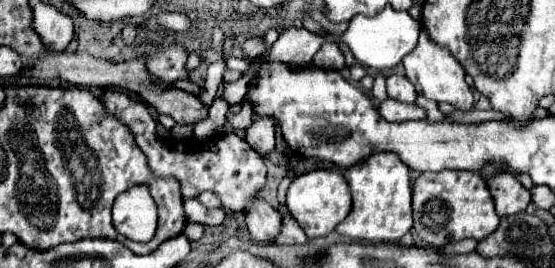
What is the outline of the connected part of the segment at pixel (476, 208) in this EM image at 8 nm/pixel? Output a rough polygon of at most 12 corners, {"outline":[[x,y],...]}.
{"outline":[[423,172],[413,228],[443,248],[483,240],[499,216],[477,172]]}

